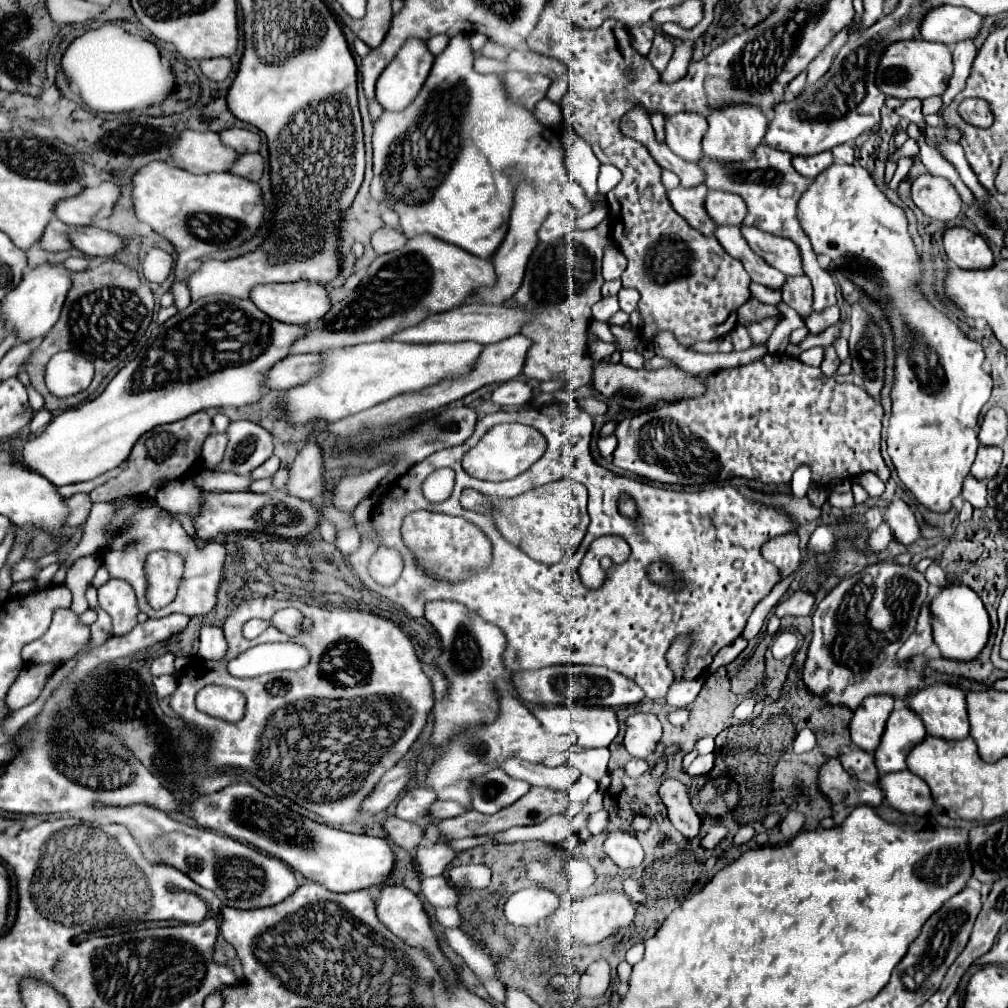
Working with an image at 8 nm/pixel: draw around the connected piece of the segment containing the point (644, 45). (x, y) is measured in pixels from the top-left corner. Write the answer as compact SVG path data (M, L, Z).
M646 25L634 27L634 29L630 29L630 37L632 37L634 51L638 51L640 55L646 55L650 51L650 45L654 39L654 29L650 29Z

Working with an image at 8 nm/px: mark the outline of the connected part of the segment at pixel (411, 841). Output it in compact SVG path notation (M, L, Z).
M384 817L380 823L382 823L382 829L388 833L388 839L392 839L396 845L400 845L408 851L418 847L424 837L422 827L412 821L404 821L398 817Z

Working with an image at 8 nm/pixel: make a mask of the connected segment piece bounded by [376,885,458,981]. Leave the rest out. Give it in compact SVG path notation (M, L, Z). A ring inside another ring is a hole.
M402 885L382 887L380 893L378 893L378 897L376 897L376 915L378 915L378 919L380 919L394 935L398 935L400 939L404 939L408 945L412 945L412 947L422 947L422 949L432 957L432 961L436 963L436 967L442 971L444 979L448 979L448 981L458 981L458 977L454 975L454 971L452 971L448 959L446 959L446 957L442 955L442 951L438 949L438 941L436 941L436 937L434 937L434 931L430 929L428 915L424 913L420 899L418 899L410 889L402 887Z

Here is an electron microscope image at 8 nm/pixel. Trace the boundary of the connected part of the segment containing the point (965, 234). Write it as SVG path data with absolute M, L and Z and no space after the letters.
M962 225L944 231L942 247L948 255L948 261L960 269L986 269L992 265L992 261L996 261L988 243Z

